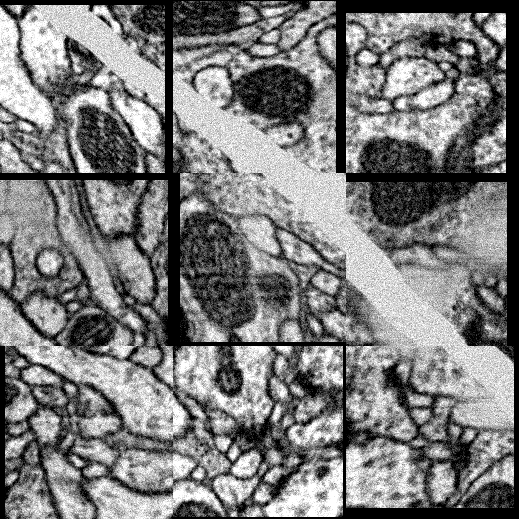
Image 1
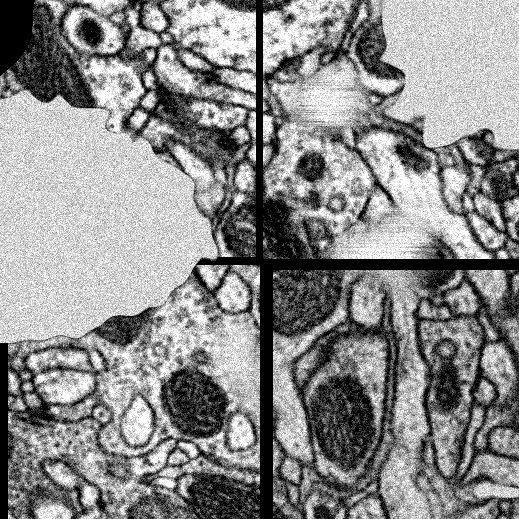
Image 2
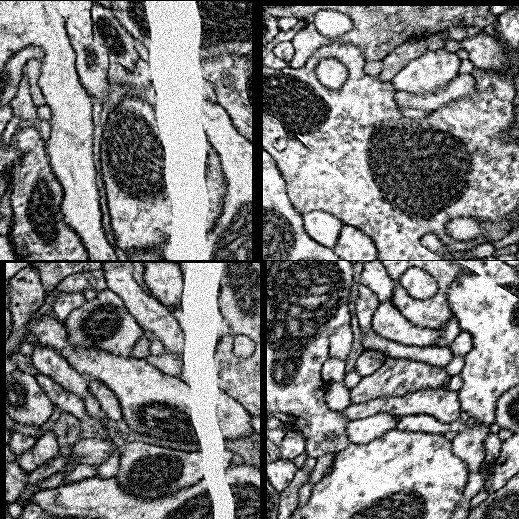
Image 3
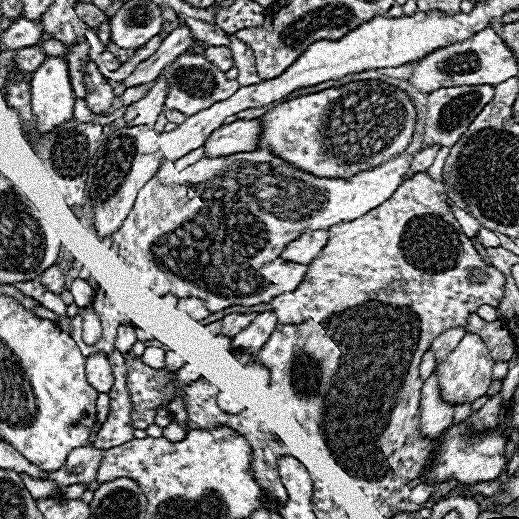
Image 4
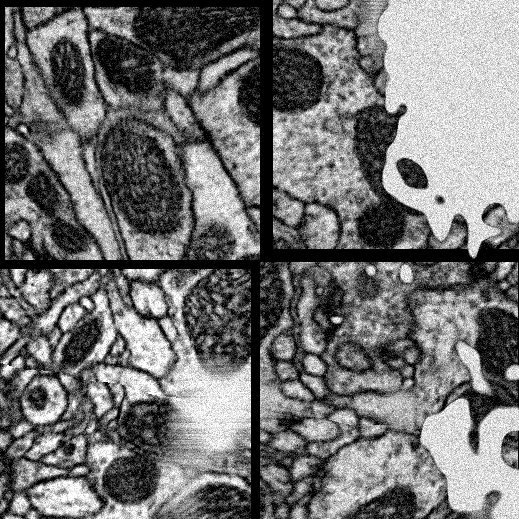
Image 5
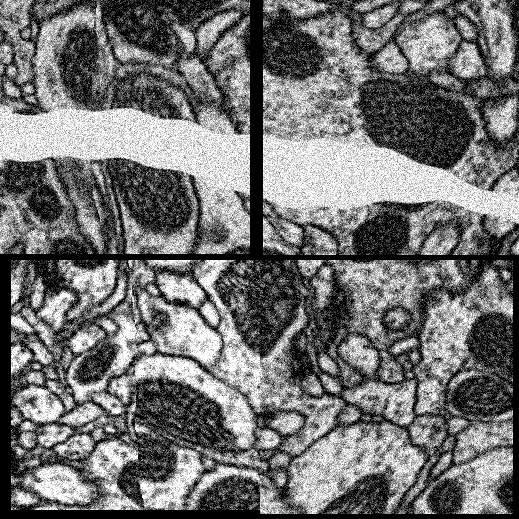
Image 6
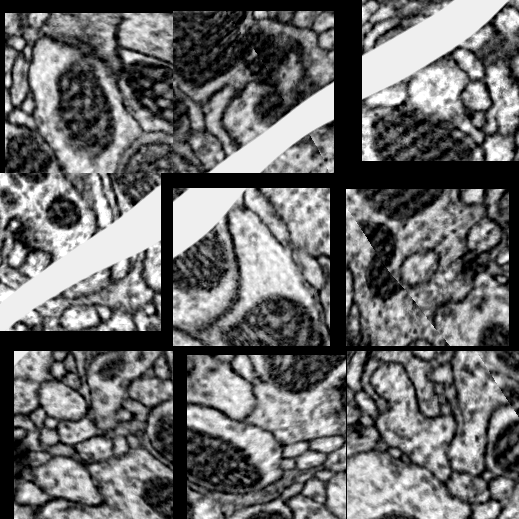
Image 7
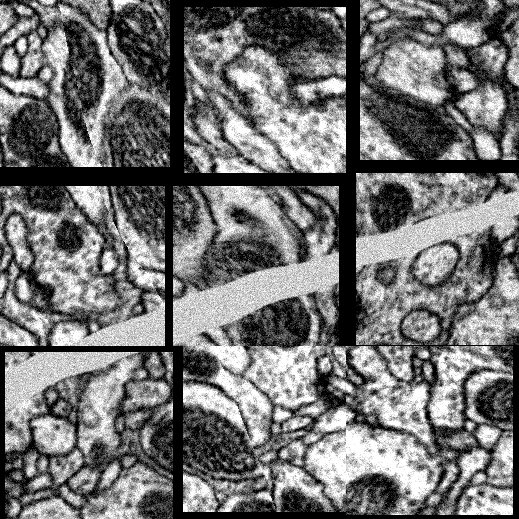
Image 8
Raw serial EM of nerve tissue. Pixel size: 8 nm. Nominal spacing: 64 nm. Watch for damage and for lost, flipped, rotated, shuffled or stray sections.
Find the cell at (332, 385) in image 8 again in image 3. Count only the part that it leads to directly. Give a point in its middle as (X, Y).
(338, 398)

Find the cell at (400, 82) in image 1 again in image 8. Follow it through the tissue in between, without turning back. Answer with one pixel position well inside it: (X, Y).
(415, 72)

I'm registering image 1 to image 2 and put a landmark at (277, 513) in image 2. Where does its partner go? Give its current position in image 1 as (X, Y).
(154, 33)

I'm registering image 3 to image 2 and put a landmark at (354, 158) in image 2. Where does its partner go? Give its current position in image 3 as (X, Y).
(239, 396)

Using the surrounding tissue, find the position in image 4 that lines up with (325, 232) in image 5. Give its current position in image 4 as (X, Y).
(294, 309)

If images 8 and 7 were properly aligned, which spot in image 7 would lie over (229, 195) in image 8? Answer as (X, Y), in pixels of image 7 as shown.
(264, 257)

